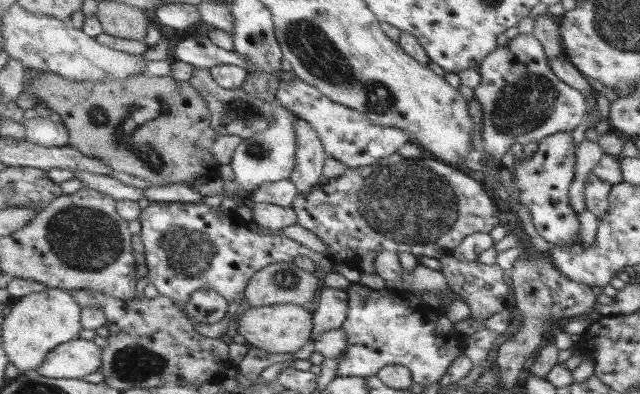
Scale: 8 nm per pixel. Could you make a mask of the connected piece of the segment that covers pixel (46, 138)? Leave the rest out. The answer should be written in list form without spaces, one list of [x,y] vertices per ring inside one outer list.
[[[39,116],[26,119],[25,126],[28,130],[28,140],[40,146],[66,146],[70,145],[70,130],[63,123],[54,122],[50,117]]]

